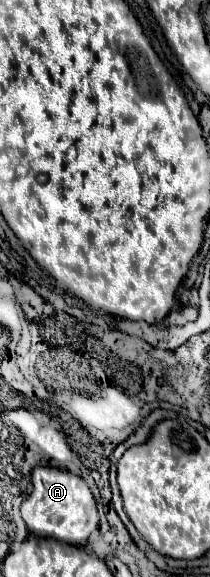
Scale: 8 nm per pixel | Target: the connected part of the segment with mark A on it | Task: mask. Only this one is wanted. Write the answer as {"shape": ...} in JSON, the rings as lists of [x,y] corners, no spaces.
{"shape":[[[37,466],[31,474],[31,482],[33,492],[21,504],[21,516],[27,528],[43,538],[55,538],[73,546],[83,546],[89,534],[99,526],[97,504],[85,480],[59,468]]]}

